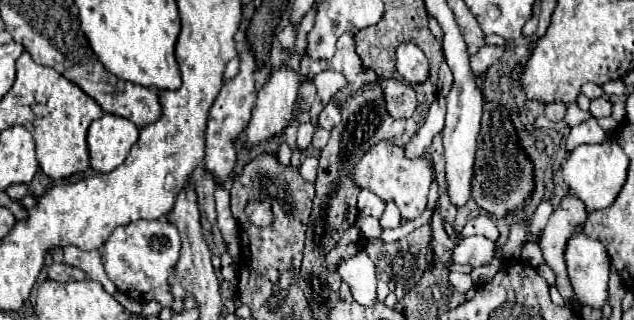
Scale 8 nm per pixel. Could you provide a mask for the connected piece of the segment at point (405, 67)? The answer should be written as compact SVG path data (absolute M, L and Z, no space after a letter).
M405 42L397 52L397 72L413 86L421 84L429 76L429 60L419 46Z

